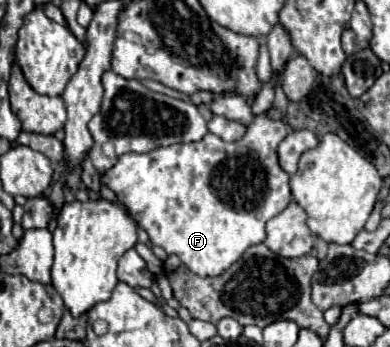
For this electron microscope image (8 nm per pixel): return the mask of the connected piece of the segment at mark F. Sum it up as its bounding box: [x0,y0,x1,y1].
[101,115,291,277]

